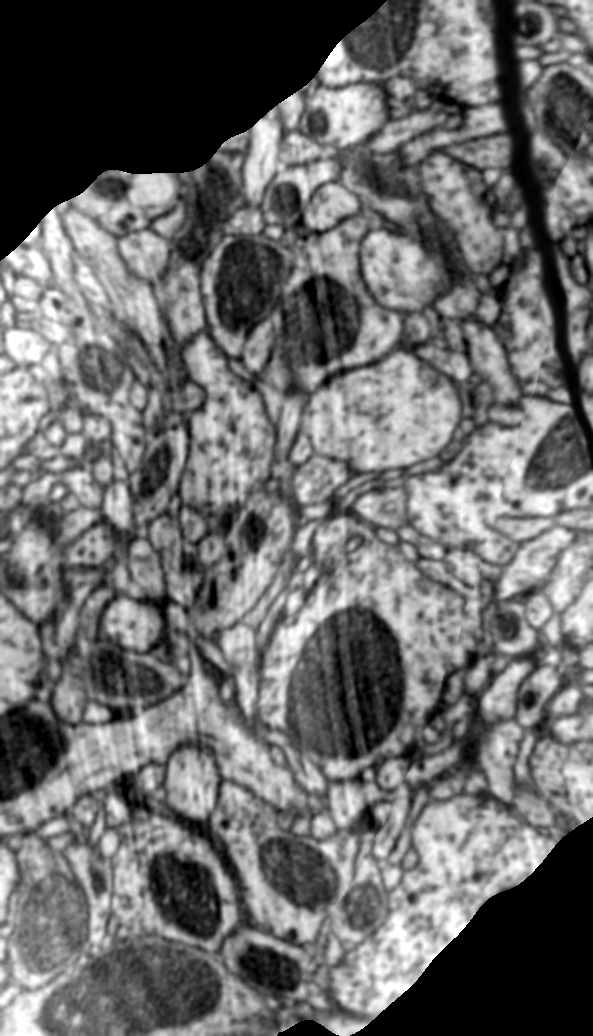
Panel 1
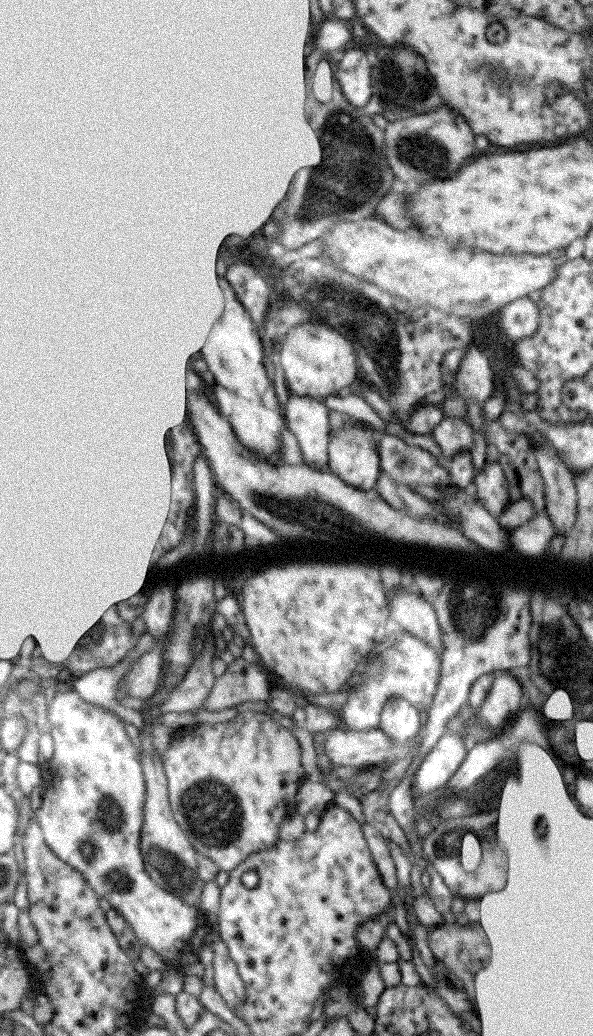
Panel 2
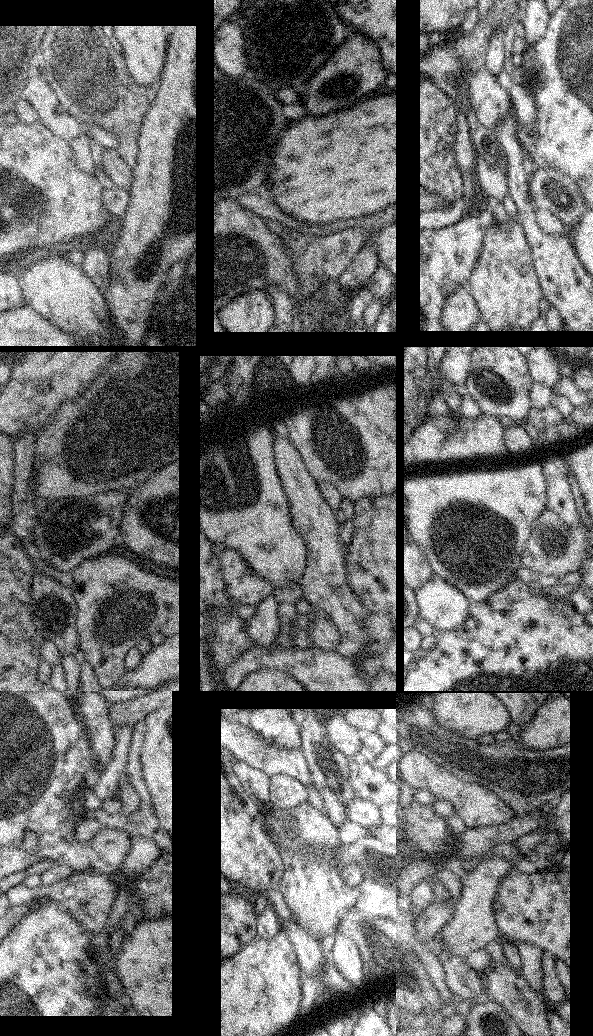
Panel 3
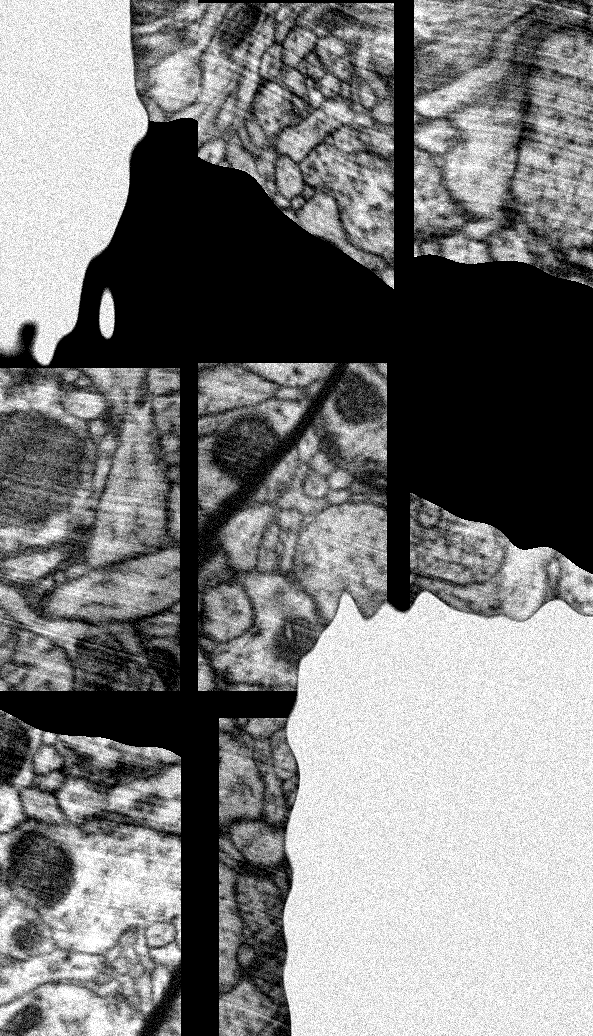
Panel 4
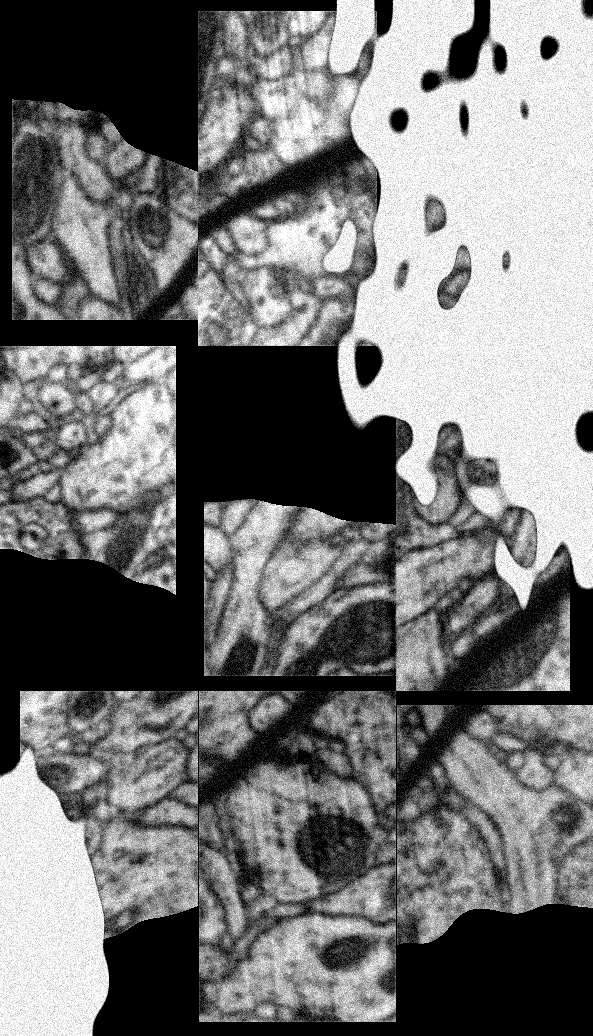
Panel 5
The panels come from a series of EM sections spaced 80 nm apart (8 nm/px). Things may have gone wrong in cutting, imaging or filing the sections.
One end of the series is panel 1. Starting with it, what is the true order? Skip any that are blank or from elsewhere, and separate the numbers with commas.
1, 3, 4, 5, 2

